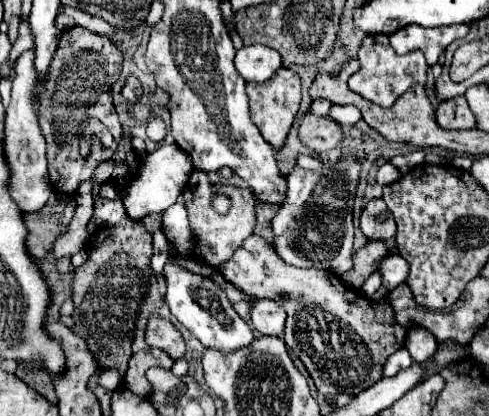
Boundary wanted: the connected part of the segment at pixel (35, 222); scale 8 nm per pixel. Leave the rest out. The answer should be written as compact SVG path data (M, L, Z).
M52 193L48 205L36 213L22 213L24 225L28 229L26 249L34 257L46 257L54 239L62 233L62 227L70 223L76 209L74 195L68 193Z

